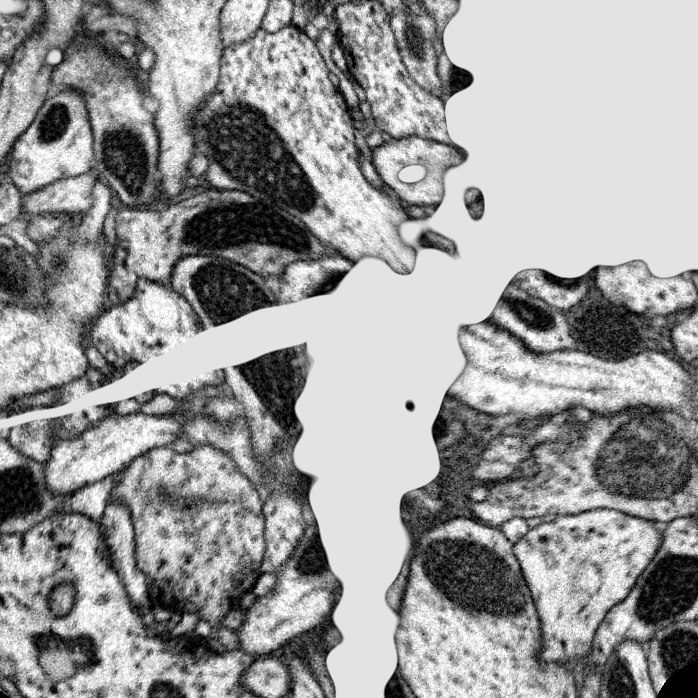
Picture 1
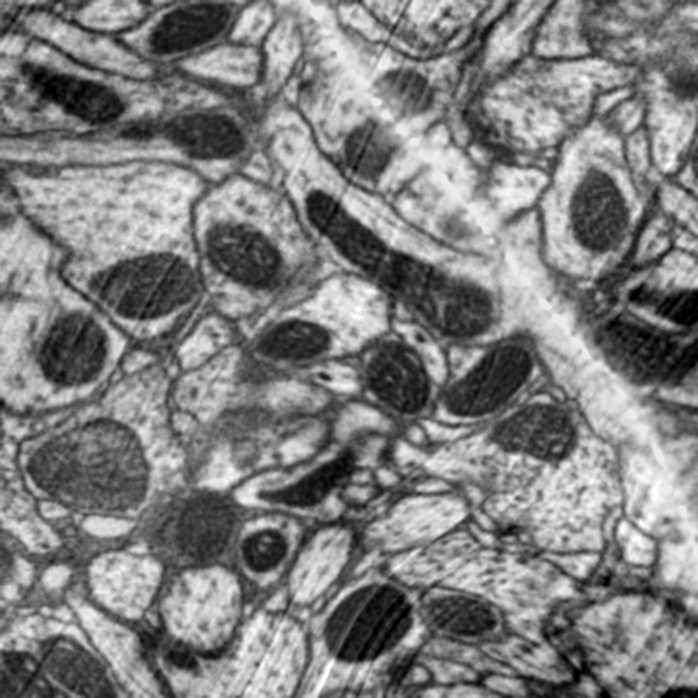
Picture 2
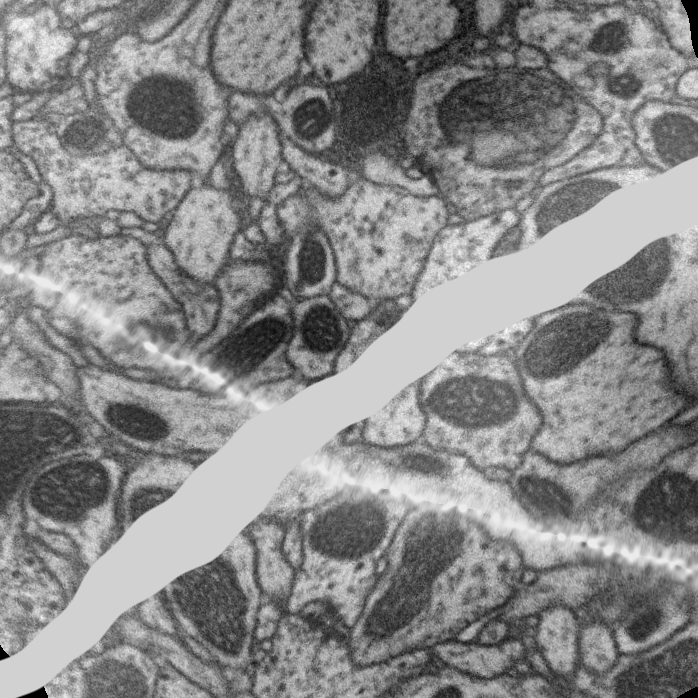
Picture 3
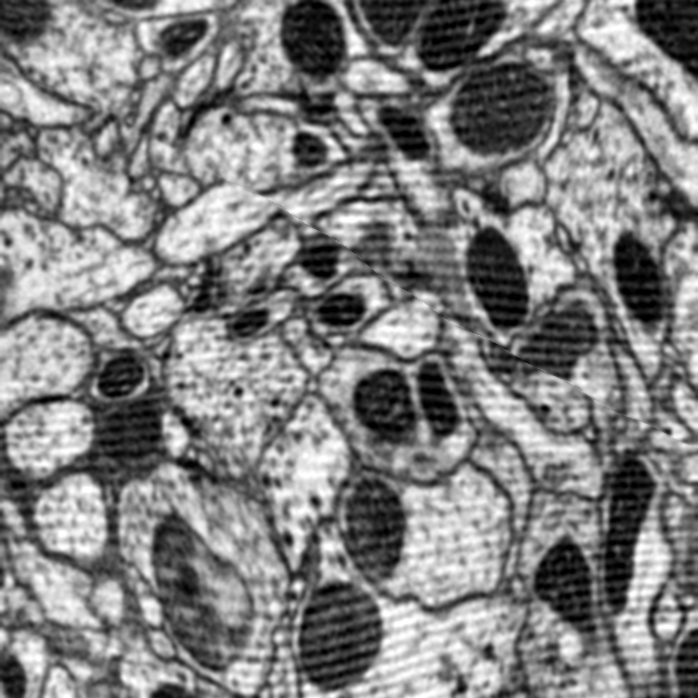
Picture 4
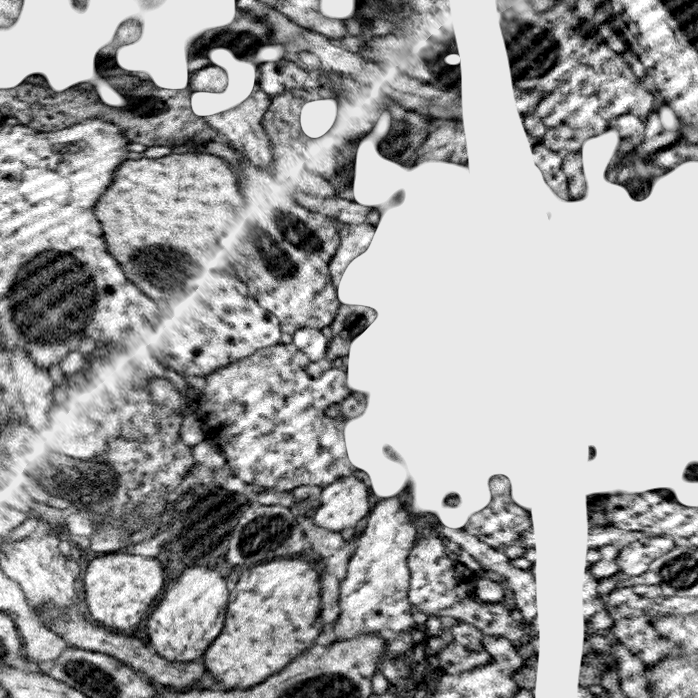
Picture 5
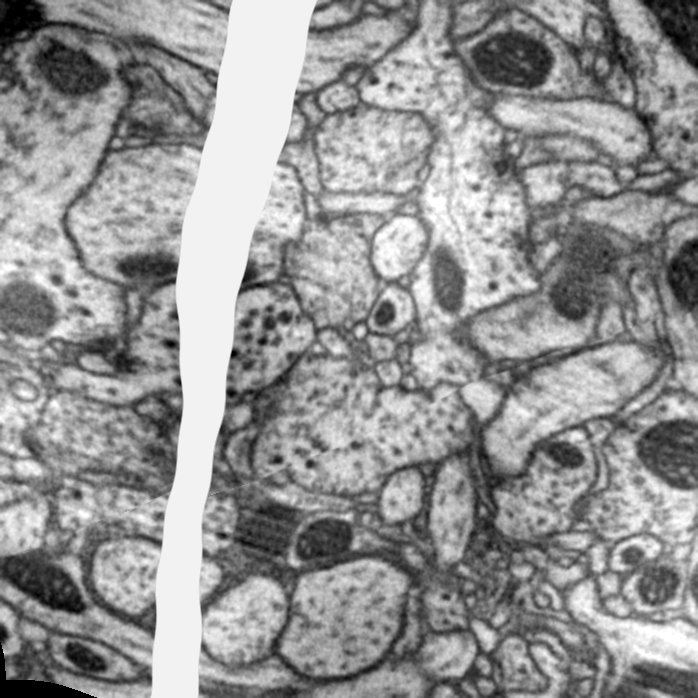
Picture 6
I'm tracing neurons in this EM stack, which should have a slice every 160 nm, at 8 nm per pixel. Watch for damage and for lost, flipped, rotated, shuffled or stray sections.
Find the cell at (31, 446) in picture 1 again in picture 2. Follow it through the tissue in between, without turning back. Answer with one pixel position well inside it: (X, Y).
(560, 40)

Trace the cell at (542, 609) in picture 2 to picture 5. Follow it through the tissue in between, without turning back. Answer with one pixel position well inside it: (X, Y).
(441, 589)

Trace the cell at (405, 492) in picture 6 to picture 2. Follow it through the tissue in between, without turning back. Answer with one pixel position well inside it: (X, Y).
(320, 564)

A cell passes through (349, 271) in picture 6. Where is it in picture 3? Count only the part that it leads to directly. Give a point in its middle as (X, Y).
(473, 405)

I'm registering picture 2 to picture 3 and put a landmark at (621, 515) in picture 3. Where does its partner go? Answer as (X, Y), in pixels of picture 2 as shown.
(165, 108)

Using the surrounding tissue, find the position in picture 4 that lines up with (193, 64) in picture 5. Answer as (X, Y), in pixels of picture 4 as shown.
(614, 505)

